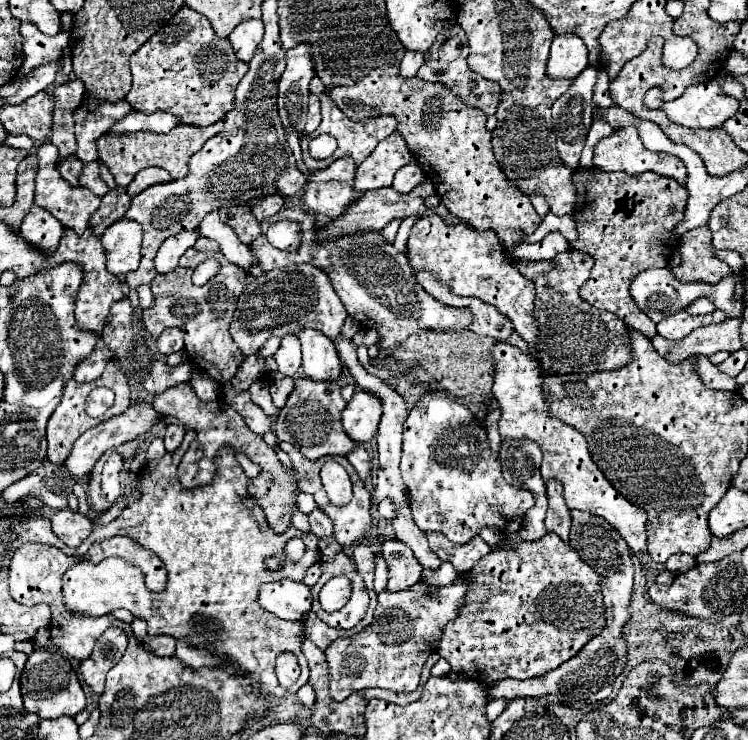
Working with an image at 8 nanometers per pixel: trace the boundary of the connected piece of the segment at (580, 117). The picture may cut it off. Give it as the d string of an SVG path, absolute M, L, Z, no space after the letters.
M587 66L573 82L573 86L555 100L551 112L553 112L553 128L557 132L557 150L559 150L559 156L561 160L569 166L569 168L577 168L579 164L579 156L581 156L581 150L583 150L583 144L585 144L585 136L591 128L591 122L593 122L593 86L595 86L595 80L597 80L597 68L593 66Z

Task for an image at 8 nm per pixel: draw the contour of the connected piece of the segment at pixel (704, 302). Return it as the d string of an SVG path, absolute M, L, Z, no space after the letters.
M698 298L687 306L685 310L687 310L689 314L709 314L709 312L715 312L715 306L713 306L711 300L707 300L707 298Z

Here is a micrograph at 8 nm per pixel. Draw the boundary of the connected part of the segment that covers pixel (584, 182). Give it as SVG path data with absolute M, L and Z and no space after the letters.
M597 168L575 170L573 182L577 188L573 216L579 232L575 248L595 258L593 272L581 286L581 298L595 308L615 312L627 326L653 338L655 322L631 300L629 286L639 272L669 266L669 256L677 250L677 238L671 230L681 222L687 190L675 184L675 180L653 172L629 176L625 172L603 172Z

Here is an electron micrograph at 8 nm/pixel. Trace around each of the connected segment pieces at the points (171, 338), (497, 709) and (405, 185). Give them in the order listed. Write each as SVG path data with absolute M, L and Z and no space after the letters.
M167 328L167 330L163 330L161 336L157 338L157 348L165 356L183 350L183 332L181 332L181 328Z
M499 698L499 700L491 700L491 702L487 704L487 720L493 722L493 720L505 710L505 706L507 706L507 700L503 700L503 698Z
M411 160L411 164L405 164L403 168L397 170L395 180L393 180L393 188L397 192L411 192L423 180L425 180L425 176L423 176L419 164L415 164L415 160Z

